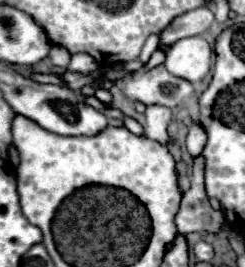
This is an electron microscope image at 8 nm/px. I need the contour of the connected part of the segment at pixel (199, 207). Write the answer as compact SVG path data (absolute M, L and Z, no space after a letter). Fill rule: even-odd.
M203 156L195 158L191 188L183 194L181 208L175 218L179 234L189 232L221 232L225 218L221 212L213 210L209 198L205 196L205 182L203 182Z

